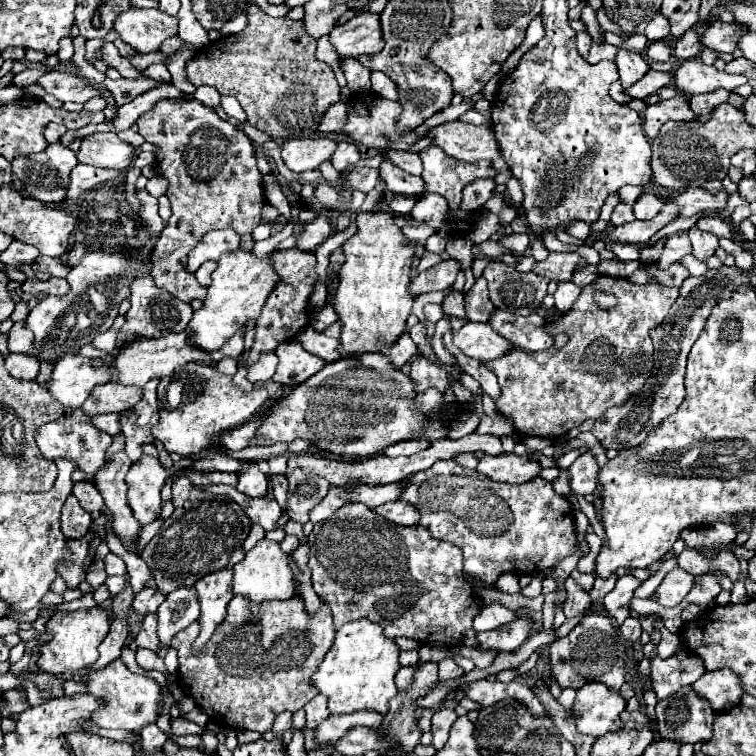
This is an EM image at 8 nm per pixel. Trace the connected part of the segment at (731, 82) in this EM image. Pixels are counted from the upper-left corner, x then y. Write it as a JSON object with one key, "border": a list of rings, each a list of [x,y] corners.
{"border":[[[685,60],[675,68],[673,74],[673,84],[691,96],[713,92],[717,88],[725,88],[731,92],[745,82],[747,82],[745,76],[719,72],[715,66],[705,66],[701,60]]]}

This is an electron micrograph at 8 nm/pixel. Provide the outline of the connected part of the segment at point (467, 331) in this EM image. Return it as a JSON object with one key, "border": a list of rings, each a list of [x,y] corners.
{"border":[[[467,322],[459,330],[453,332],[453,344],[467,356],[477,358],[481,362],[503,356],[511,348],[515,348],[509,340],[501,338],[491,330],[489,324],[483,322]]]}

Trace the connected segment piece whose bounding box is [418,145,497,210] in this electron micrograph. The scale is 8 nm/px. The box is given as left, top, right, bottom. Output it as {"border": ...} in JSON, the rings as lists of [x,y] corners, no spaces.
{"border":[[[430,145],[419,153],[423,160],[423,174],[427,192],[443,194],[449,202],[449,208],[455,210],[461,202],[461,190],[477,180],[477,178],[493,178],[497,172],[491,168],[489,162],[459,162],[447,156],[437,146]]]}

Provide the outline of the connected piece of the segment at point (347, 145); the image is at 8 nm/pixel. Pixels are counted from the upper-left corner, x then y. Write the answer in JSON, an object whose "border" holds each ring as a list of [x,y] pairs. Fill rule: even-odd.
{"border":[[[339,142],[337,150],[331,156],[331,162],[337,168],[337,172],[343,172],[345,168],[357,164],[359,160],[361,160],[361,154],[353,142]]]}

